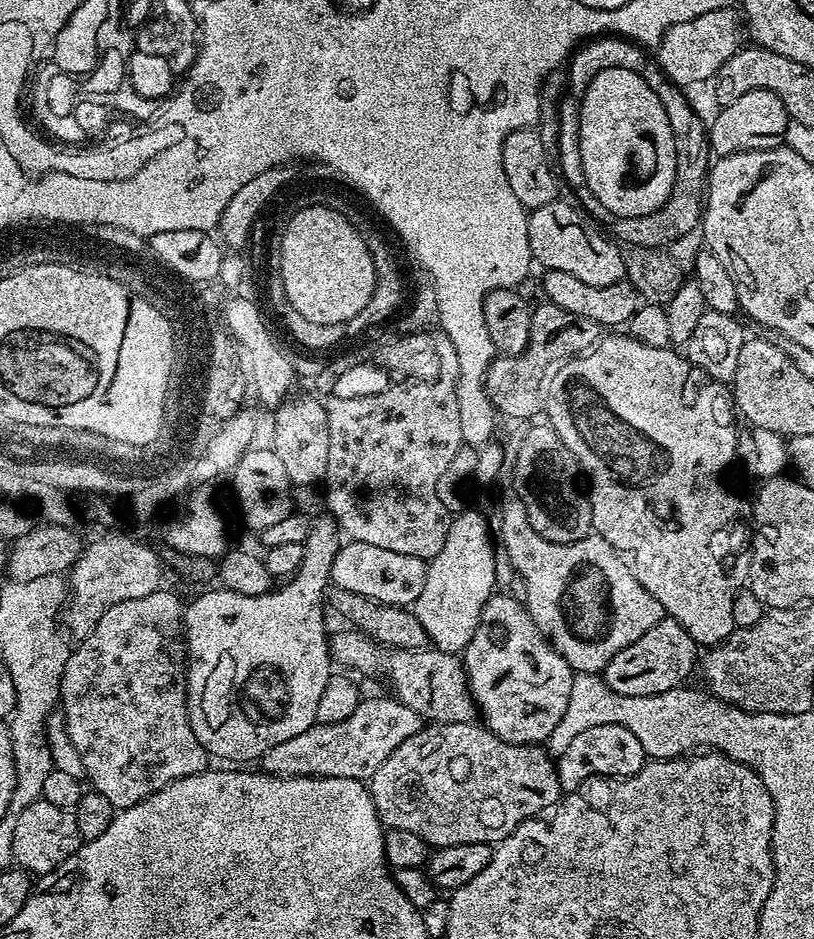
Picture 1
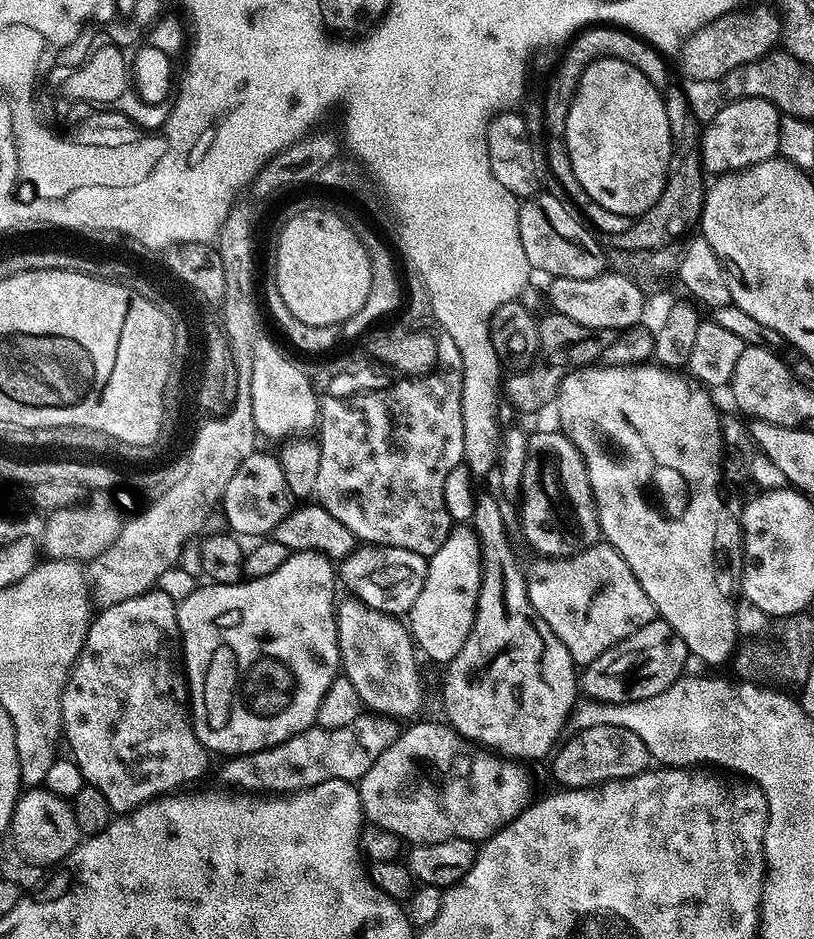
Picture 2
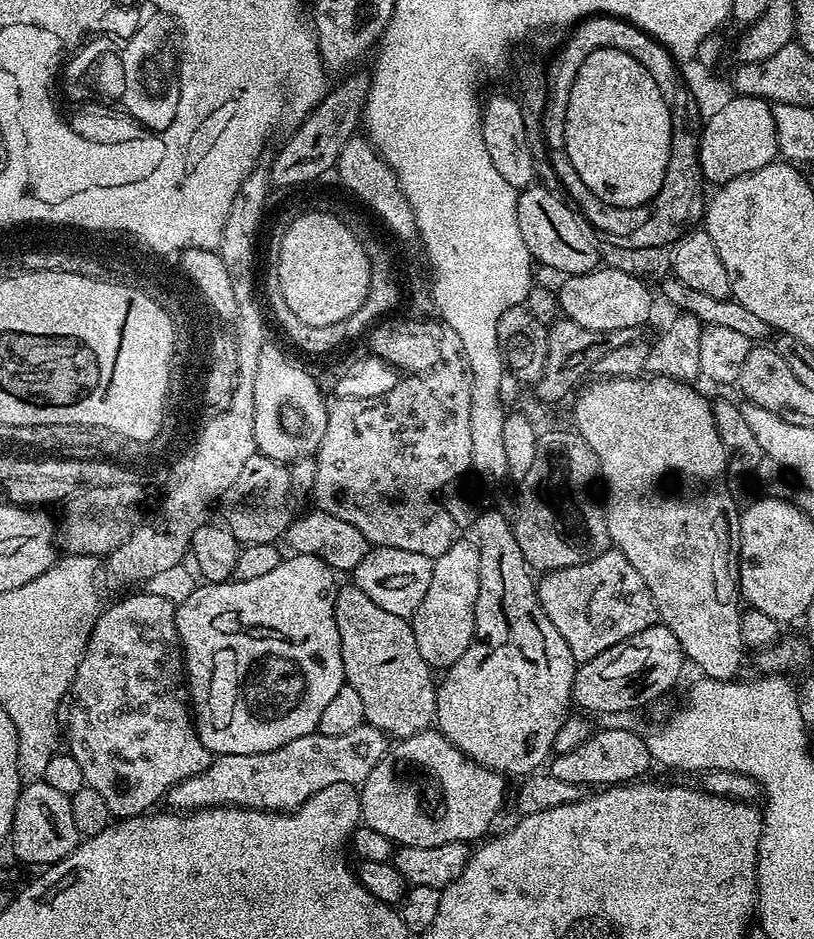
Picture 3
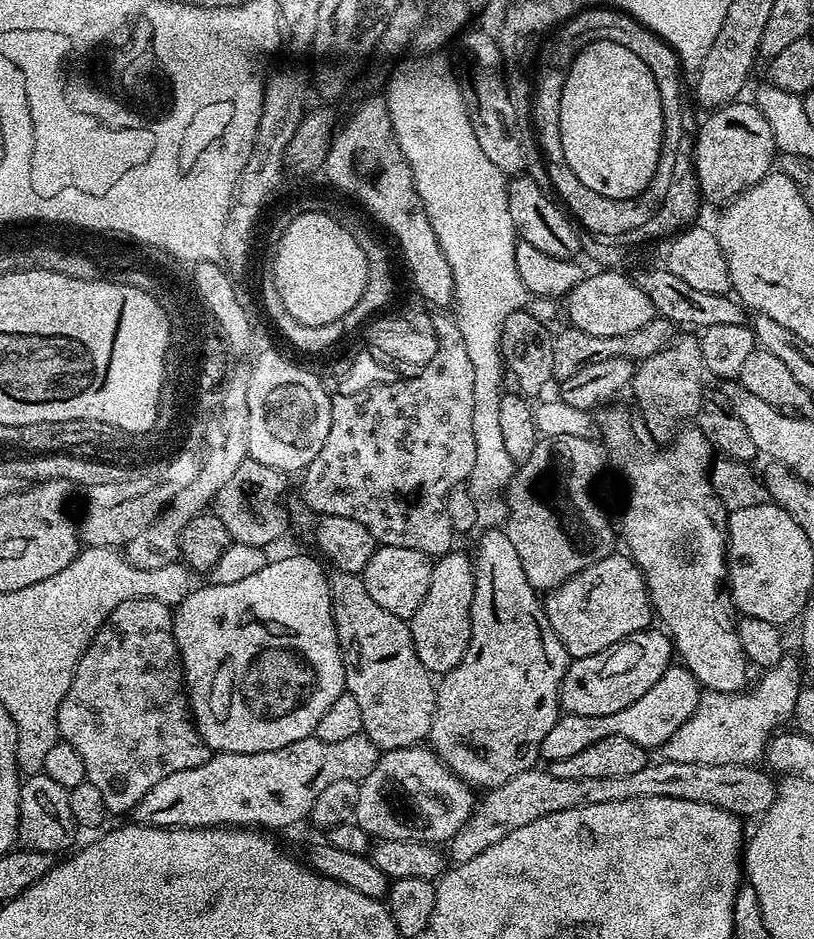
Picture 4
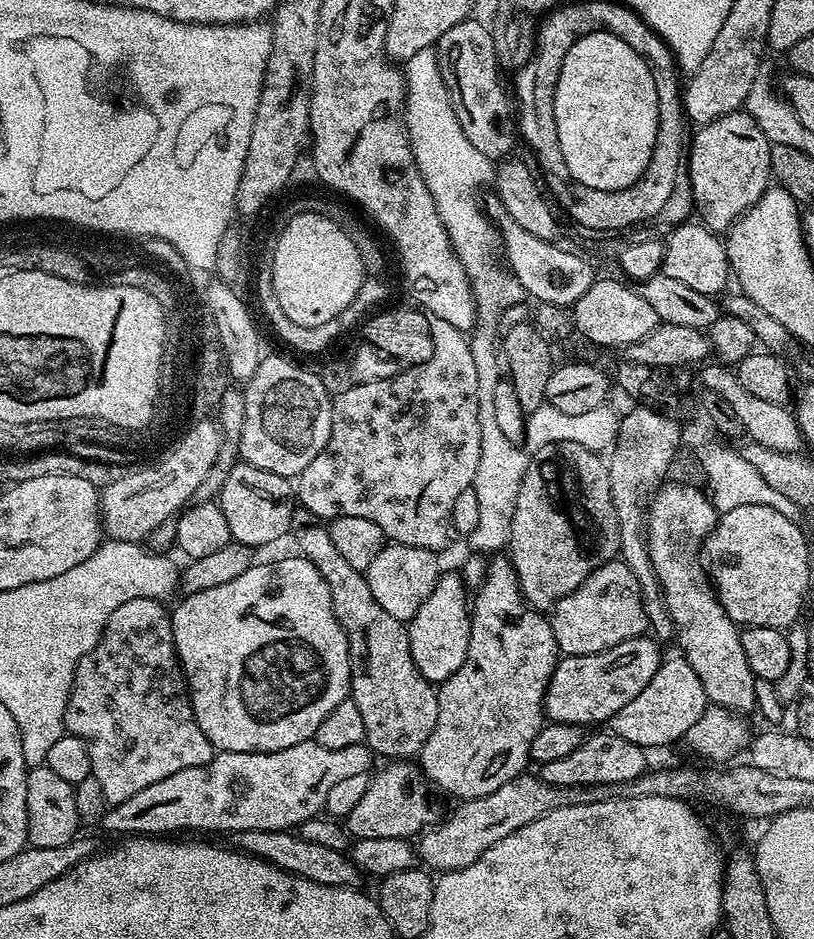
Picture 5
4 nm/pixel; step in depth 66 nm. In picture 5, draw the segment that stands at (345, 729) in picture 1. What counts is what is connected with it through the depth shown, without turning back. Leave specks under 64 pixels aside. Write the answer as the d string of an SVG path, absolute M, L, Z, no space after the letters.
M315 739L306 742L298 742L298 746L286 746L286 750L277 752L222 752L217 751L212 757L212 761L206 766L194 766L186 770L178 770L178 774L170 774L170 778L162 778L162 782L154 782L154 786L146 786L146 790L138 790L131 798L126 798L126 802L118 802L111 805L104 813L102 828L108 832L121 832L119 835L124 838L143 836L145 834L180 834L189 828L192 832L245 832L246 830L270 830L271 832L287 832L299 829L300 825L306 823L308 819L319 817L325 811L324 803L326 794L337 782L342 782L345 778L350 778L353 774L365 774L369 771L374 760L374 753L365 743L346 746L343 750L326 750L326 746L318 746Z

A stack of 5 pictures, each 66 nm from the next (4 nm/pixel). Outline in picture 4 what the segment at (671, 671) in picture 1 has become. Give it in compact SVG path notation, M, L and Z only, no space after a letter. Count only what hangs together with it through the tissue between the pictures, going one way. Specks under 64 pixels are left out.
M645 630L627 636L607 652L575 658L569 663L560 687L560 707L580 715L615 714L634 703L662 678L674 660L674 645L667 631Z

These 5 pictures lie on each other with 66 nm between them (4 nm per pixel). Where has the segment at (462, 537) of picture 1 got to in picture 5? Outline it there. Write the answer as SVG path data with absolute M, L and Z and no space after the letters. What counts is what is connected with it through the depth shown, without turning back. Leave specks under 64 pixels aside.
M445 571L434 586L430 598L418 606L411 620L406 624L410 638L410 654L414 666L433 684L443 684L466 658L466 650L470 646L470 630L472 614L470 611L470 592L466 587L463 575L459 571Z

